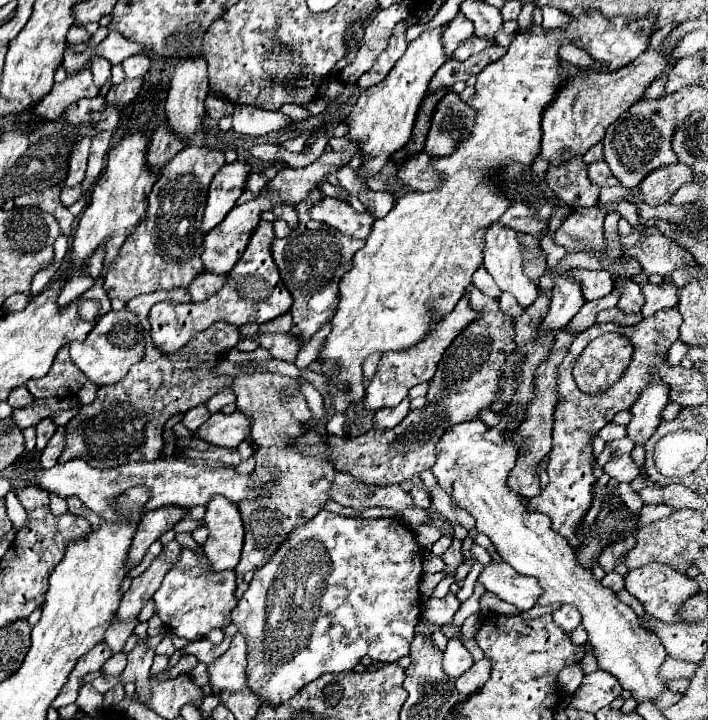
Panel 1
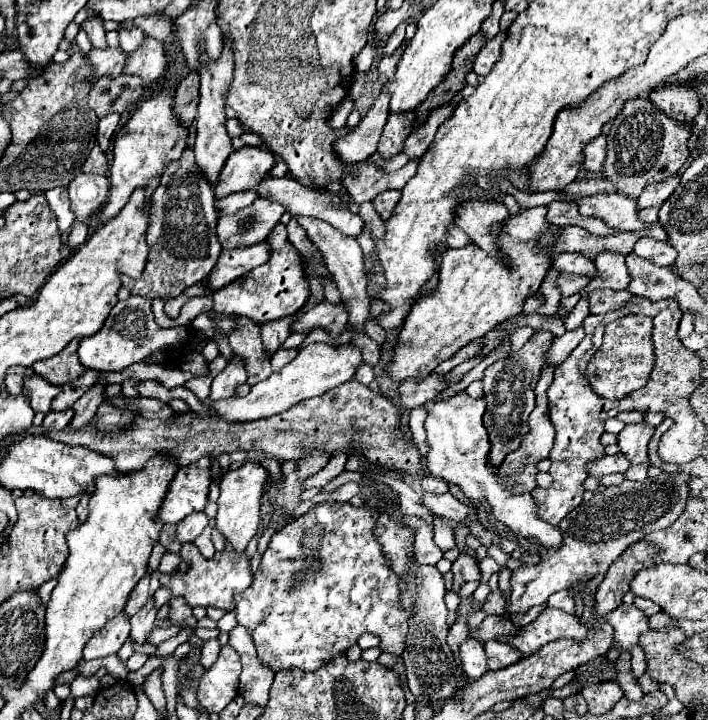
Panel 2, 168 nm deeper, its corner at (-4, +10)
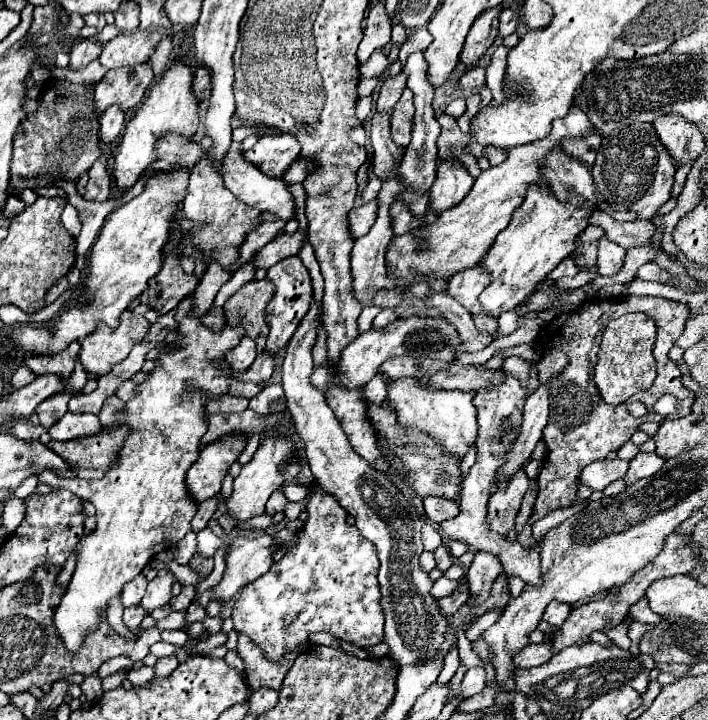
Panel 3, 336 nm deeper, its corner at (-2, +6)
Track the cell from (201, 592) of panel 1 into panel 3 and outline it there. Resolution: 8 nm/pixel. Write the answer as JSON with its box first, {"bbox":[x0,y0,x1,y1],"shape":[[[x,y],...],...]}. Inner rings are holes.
{"bbox":[213,535,275,601],"shape":[[[271,535],[261,537],[237,537],[227,553],[227,569],[217,587],[213,587],[213,599],[229,601],[239,589],[261,577],[269,571],[273,563],[273,547],[275,539]]]}

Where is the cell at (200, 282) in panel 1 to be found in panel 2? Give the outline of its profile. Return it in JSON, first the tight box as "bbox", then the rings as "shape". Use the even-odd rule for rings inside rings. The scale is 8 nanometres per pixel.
{"bbox":[205,243,269,291],"shape":[[[257,243],[257,245],[247,247],[247,249],[221,251],[221,257],[217,259],[217,265],[213,267],[213,273],[209,273],[209,277],[205,281],[207,289],[217,291],[223,285],[249,273],[257,265],[263,265],[267,259],[269,259],[267,243]]]}

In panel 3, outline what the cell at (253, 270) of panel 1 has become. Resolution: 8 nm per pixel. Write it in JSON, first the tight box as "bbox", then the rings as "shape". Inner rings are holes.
{"bbox":[265,255,313,355],"shape":[[[297,255],[287,257],[287,259],[275,263],[271,269],[267,269],[267,279],[275,285],[275,295],[273,295],[273,301],[267,307],[267,323],[269,323],[271,333],[267,337],[265,351],[271,353],[271,355],[277,355],[289,343],[297,325],[301,323],[305,313],[309,311],[309,305],[311,305],[311,299],[313,299],[313,287],[311,287],[309,271]]]}

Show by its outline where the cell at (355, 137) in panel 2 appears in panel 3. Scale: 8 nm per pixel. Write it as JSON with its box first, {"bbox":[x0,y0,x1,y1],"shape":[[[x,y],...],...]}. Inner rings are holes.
{"bbox":[377,71,407,111],"shape":[[[401,71],[395,77],[387,77],[383,81],[383,87],[381,87],[381,93],[379,93],[379,99],[377,99],[377,111],[391,109],[399,101],[399,97],[405,89],[405,83],[407,83],[407,73],[405,71]]]}

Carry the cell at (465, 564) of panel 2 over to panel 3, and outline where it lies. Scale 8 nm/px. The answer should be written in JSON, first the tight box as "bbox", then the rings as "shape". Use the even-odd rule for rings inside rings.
{"bbox":[437,585,469,617],"shape":[[[463,585],[459,589],[459,593],[451,593],[445,599],[437,599],[437,605],[439,605],[439,611],[443,613],[443,617],[451,617],[467,599],[469,599],[469,589],[467,589],[467,585]]]}

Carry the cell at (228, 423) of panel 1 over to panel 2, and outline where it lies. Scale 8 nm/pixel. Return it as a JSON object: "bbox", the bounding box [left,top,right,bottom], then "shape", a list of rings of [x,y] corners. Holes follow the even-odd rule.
{"bbox":[202,343,361,423],"shape":[[[311,343],[303,349],[299,349],[297,357],[287,363],[279,373],[271,373],[265,381],[257,383],[251,387],[247,397],[229,397],[225,401],[211,401],[208,397],[202,401],[217,411],[219,417],[223,417],[229,423],[247,423],[247,421],[257,421],[265,419],[271,415],[277,415],[281,411],[287,411],[291,405],[317,397],[325,393],[331,387],[337,387],[349,379],[353,379],[357,365],[361,363],[361,353],[355,345],[339,345],[331,347],[325,343]]]}

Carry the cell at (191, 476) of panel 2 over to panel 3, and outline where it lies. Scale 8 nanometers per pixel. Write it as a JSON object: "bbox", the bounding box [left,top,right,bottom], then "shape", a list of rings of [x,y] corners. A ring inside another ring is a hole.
{"bbox":[187,437,245,501],"shape":[[[223,437],[223,441],[215,441],[201,451],[197,463],[187,473],[187,487],[195,495],[195,501],[205,501],[221,491],[229,467],[243,453],[245,445],[243,437]]]}

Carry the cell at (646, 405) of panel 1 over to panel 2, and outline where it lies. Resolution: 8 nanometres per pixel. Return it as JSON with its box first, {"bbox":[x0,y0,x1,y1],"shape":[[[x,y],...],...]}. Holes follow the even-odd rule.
{"bbox":[617,423,655,465],"shape":[[[629,423],[617,435],[617,445],[633,461],[633,465],[649,463],[647,443],[649,443],[653,433],[655,433],[655,427],[651,427],[647,423]]]}

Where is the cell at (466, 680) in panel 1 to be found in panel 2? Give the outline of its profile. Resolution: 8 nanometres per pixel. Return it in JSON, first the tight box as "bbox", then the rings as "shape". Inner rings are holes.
{"bbox":[485,641,521,671],"shape":[[[487,641],[485,643],[485,653],[487,653],[489,671],[509,667],[509,665],[513,665],[521,659],[521,653],[517,653],[517,649],[509,647],[507,643],[501,643],[501,641]]]}

